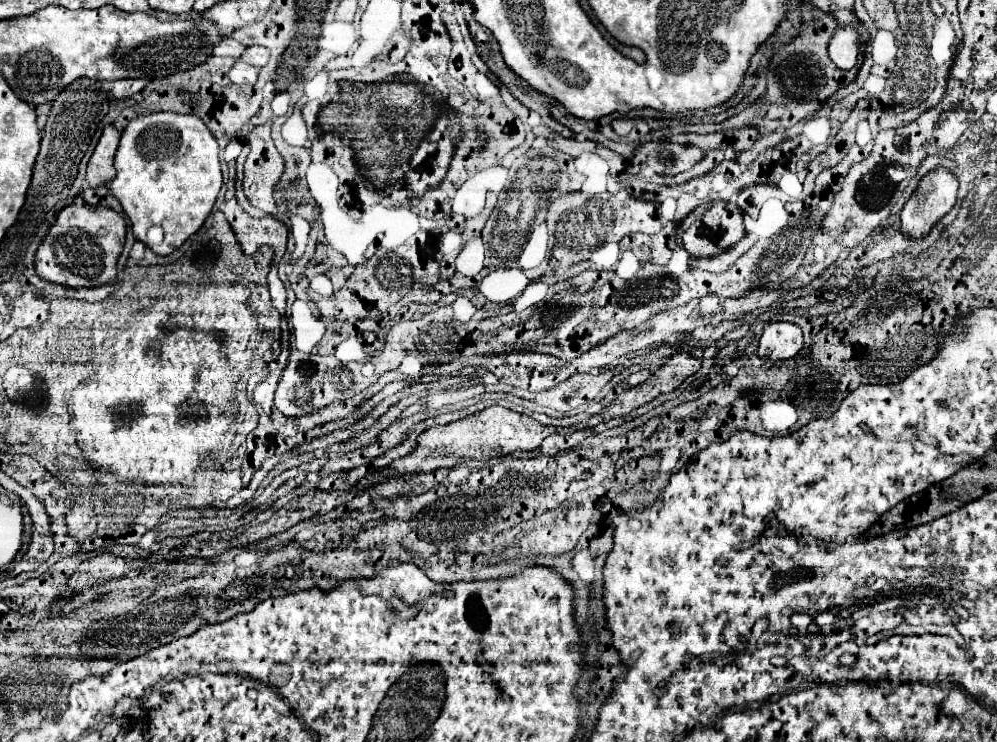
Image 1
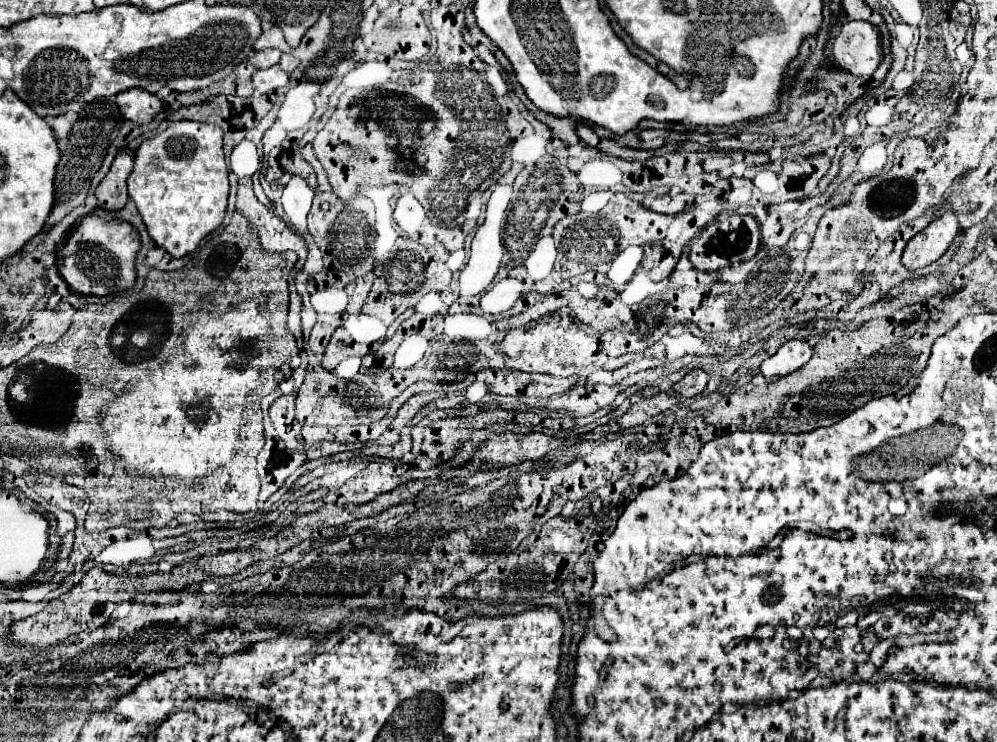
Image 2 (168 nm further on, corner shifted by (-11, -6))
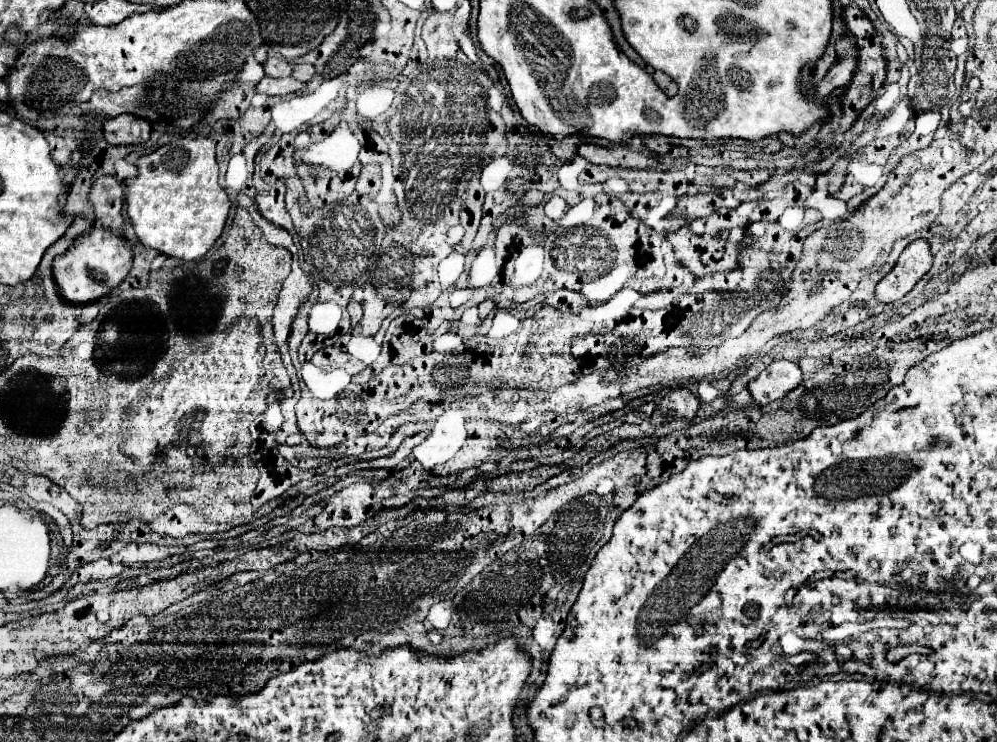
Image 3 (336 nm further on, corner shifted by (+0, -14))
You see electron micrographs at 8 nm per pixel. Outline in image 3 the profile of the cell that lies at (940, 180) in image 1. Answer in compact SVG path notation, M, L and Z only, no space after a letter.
M913 240L903 254L899 256L897 264L889 274L883 276L883 280L877 284L877 300L879 302L893 302L903 298L921 278L925 272L929 272L933 264L933 254L929 240Z

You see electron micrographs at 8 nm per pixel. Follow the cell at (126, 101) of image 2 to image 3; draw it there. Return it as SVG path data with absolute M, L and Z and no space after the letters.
M119 114L115 118L105 118L103 130L109 144L141 144L149 138L151 124L135 114Z

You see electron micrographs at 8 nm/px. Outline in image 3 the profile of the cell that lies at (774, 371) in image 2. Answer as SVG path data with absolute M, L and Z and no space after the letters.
M773 360L755 380L749 382L753 400L761 406L783 398L789 390L803 382L801 368L793 360Z

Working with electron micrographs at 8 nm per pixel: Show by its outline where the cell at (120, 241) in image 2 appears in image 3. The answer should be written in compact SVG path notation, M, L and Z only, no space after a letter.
M95 226L91 232L83 234L83 238L77 238L65 254L55 258L53 278L65 300L73 304L85 304L95 302L103 298L109 290L117 288L129 276L131 266L133 266L133 252L125 244L125 240L107 228Z

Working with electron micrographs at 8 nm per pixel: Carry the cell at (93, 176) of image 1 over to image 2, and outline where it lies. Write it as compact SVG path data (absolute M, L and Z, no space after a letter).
M120 150L118 156L112 162L110 172L104 176L104 180L96 188L96 198L98 206L106 210L120 210L128 202L128 192L126 192L126 180L134 168L132 156L126 150Z

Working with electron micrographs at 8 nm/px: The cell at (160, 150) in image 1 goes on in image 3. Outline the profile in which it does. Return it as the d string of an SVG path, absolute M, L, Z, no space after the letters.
M205 136L173 140L171 144L159 146L151 154L139 156L135 160L135 166L139 170L139 174L125 184L127 186L125 202L127 202L127 214L131 218L131 224L137 232L139 242L143 246L153 248L171 258L179 258L179 260L201 258L221 236L221 230L223 230L223 224L225 224L227 212L229 212L229 198L217 182L219 168L215 162L213 140L209 140Z

